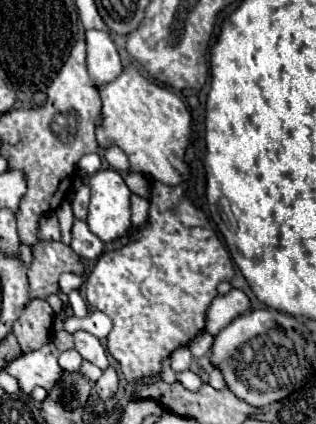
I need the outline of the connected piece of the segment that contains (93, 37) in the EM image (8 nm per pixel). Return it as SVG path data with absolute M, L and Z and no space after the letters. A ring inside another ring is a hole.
M86 31L88 45L88 73L96 87L114 81L122 73L118 49L106 31Z

